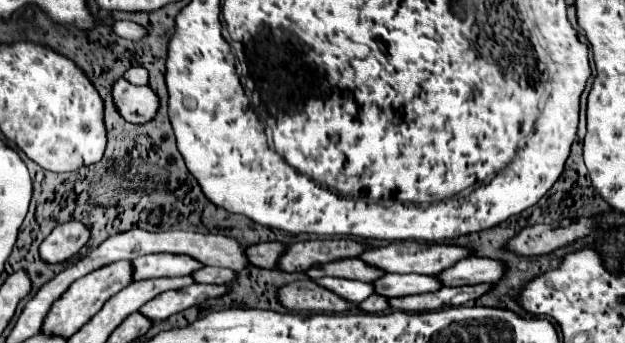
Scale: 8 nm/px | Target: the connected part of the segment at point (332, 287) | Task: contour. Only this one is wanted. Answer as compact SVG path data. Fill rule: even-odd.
M323 277L317 283L323 285L325 289L329 289L329 291L337 293L339 297L347 297L353 303L361 303L369 295L373 295L371 283L363 283L363 281L343 281L339 277Z

